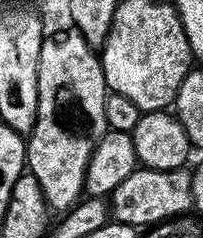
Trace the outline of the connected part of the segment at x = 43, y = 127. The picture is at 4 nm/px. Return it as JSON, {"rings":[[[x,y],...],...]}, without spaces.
{"rings":[[[67,27],[67,32],[54,32],[45,37],[40,46],[38,63],[38,117],[36,126],[26,140],[26,168],[29,175],[40,182],[44,198],[51,210],[65,214],[78,203],[86,186],[88,162],[94,147],[102,141],[108,129],[104,118],[104,102],[108,95],[106,79],[102,73],[99,53],[79,34],[77,28]]]}

